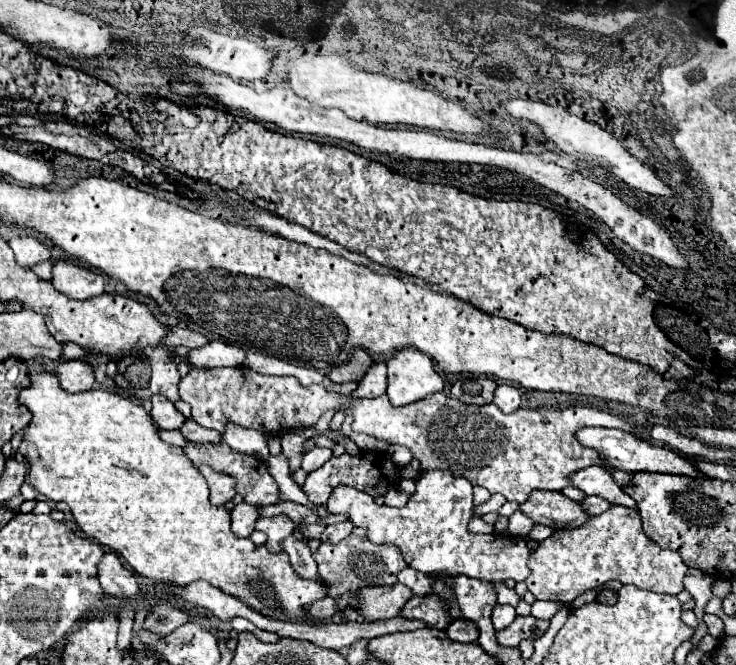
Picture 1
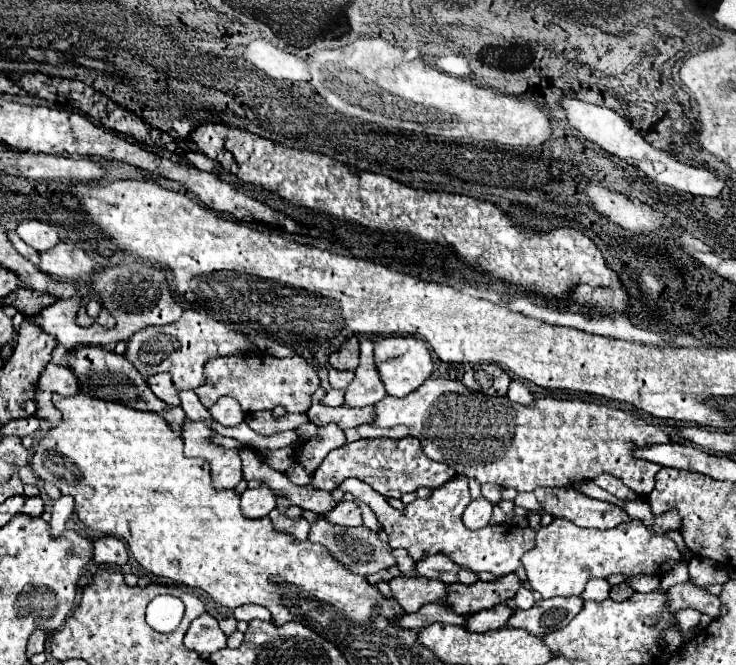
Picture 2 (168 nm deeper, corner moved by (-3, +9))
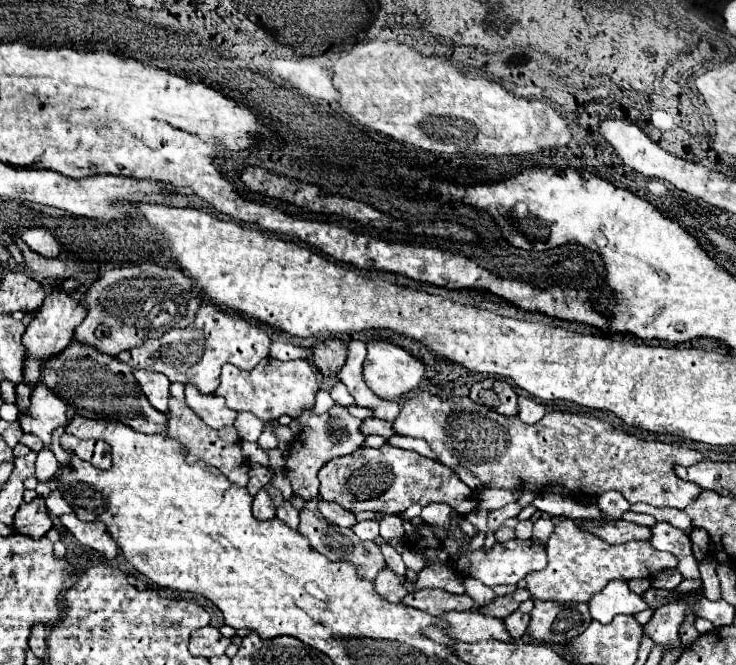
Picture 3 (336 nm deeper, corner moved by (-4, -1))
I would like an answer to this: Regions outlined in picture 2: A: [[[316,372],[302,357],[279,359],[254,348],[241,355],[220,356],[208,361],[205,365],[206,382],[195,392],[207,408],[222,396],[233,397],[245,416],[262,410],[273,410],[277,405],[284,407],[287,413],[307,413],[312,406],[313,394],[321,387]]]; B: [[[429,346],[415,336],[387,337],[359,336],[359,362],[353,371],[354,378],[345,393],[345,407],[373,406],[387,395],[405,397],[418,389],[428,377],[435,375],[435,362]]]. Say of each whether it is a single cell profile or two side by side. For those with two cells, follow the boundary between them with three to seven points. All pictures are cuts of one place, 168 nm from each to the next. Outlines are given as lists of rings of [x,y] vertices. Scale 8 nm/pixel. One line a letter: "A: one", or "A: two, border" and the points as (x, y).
A: one
B: two, border (373, 339), (373, 360), (382, 387), (387, 394)

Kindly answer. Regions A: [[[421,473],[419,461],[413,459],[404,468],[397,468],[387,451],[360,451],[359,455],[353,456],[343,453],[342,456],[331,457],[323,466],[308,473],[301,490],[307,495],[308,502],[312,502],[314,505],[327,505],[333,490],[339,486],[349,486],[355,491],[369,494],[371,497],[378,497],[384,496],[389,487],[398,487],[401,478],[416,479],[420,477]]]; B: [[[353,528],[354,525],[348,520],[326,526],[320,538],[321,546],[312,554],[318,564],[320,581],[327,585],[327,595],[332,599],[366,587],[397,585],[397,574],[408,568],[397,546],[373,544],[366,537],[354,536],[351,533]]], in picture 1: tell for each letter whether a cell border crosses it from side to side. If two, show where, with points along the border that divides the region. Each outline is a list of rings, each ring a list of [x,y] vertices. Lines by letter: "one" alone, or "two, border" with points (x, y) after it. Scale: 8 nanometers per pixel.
A: one
B: two, border (351, 533), (337, 543), (322, 542)

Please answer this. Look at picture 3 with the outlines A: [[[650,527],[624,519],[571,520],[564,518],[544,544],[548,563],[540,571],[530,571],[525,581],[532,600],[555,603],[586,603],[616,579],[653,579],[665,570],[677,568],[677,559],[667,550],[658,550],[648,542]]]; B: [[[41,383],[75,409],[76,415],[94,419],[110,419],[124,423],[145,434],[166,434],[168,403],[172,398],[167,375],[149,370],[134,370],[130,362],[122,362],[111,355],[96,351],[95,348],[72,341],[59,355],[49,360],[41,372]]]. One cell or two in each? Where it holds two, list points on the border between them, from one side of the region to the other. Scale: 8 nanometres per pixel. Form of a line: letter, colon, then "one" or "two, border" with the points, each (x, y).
A: two, border (574, 520), (582, 530), (591, 532), (606, 542), (617, 544), (633, 539), (647, 540)
B: two, border (134, 370), (132, 375), (146, 396), (146, 399), (157, 410), (166, 414)

